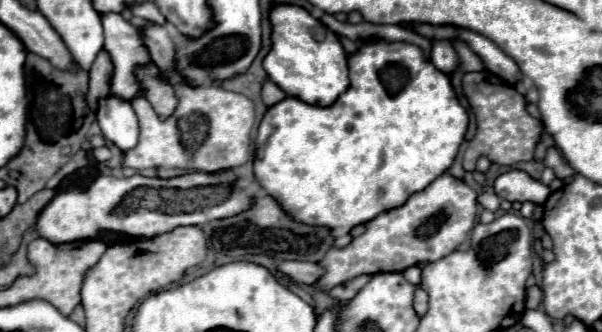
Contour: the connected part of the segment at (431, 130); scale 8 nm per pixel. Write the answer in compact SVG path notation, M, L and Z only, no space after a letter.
M364 42L358 50L358 54L352 54L348 58L348 66L350 66L350 88L330 106L330 108L320 108L320 106L312 106L312 104L304 104L298 98L286 98L282 102L278 102L276 106L268 108L268 112L264 114L260 128L258 128L258 136L256 136L256 152L254 152L254 176L260 182L260 186L266 190L266 194L274 196L274 200L278 200L278 204L282 204L282 210L292 218L292 220L300 220L302 224L314 224L314 226L326 226L330 228L330 234L334 236L334 244L338 248L344 248L350 244L352 236L350 230L358 224L366 224L372 218L376 218L378 214L392 210L392 208L400 208L412 194L424 190L430 182L434 182L440 174L444 174L456 154L458 148L464 140L466 128L468 128L468 114L466 110L460 106L452 84L450 84L450 76L440 72L438 68L434 68L432 62L424 60L424 54L418 46L414 44L404 44L404 42Z

